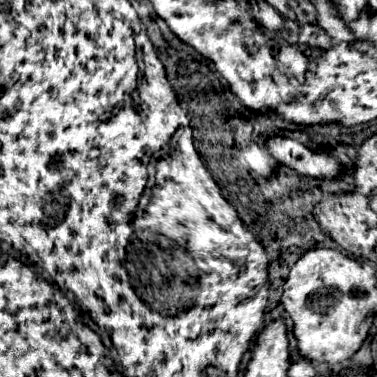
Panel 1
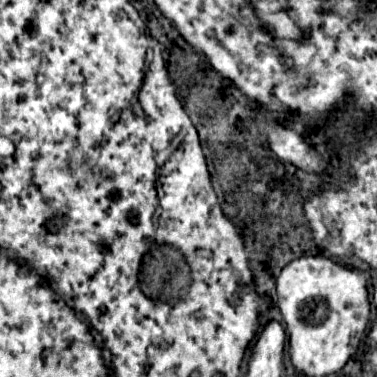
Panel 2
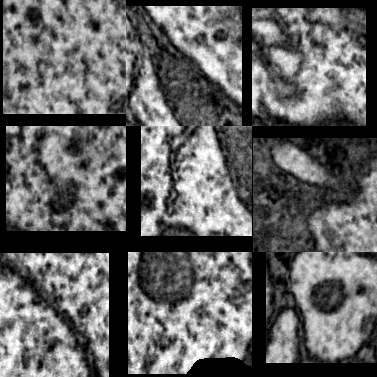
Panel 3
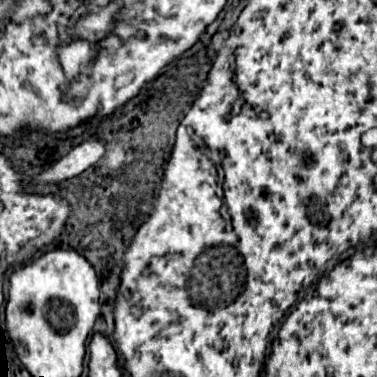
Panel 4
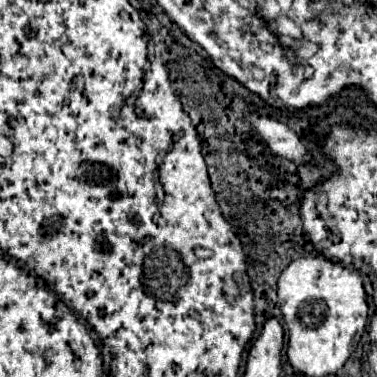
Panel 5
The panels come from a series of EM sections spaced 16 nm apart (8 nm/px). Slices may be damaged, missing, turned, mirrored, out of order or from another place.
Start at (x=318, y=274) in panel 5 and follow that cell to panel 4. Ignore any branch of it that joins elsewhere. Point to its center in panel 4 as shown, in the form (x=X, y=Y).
(x=51, y=310)

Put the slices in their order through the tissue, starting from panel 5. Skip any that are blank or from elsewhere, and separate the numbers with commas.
5, 2, 3, 4, 1

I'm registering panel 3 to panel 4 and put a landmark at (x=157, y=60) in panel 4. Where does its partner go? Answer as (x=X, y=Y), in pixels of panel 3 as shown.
(x=205, y=62)

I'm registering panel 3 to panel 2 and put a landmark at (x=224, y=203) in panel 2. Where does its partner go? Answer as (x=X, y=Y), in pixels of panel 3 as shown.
(x=239, y=187)

